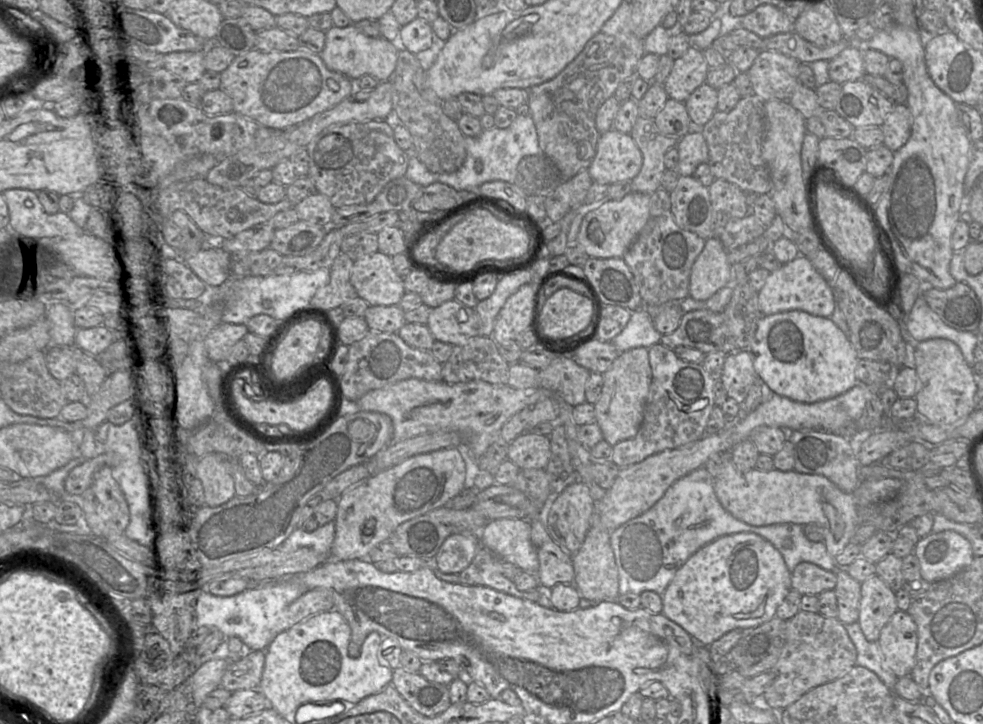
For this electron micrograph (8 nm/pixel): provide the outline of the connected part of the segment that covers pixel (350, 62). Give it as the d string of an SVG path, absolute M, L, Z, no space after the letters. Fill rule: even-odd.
M351 23L346 27L333 25L325 32L325 46L320 56L330 70L339 72L351 80L358 80L363 75L371 75L379 82L383 82L389 80L395 70L401 48L397 41L389 41L382 36L367 36Z

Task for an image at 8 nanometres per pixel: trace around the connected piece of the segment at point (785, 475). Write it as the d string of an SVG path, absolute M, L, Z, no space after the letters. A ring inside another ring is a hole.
M731 451L726 455L725 465L721 474L714 479L715 494L725 510L730 512L735 518L756 527L767 526L772 524L794 523L805 526L815 524L824 529L824 543L829 555L835 558L848 543L852 541L855 530L858 527L858 513L856 496L854 493L842 491L837 485L822 475L813 475L793 471L780 471L777 469L770 471L761 471L757 468L747 472L740 471L731 458ZM824 503L831 504L840 514L843 521L843 534L836 538L830 529L830 522L824 513Z

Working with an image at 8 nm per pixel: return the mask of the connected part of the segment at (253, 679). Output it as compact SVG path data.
M251 651L241 658L233 658L225 671L221 685L234 692L258 688L265 666L265 651Z

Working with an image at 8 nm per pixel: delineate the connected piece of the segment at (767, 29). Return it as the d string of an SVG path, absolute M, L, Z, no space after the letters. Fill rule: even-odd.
M763 4L742 17L742 27L764 39L793 32L794 21L781 8Z

